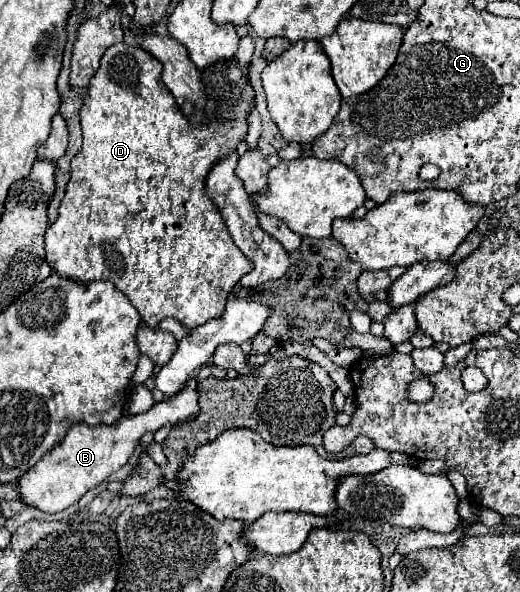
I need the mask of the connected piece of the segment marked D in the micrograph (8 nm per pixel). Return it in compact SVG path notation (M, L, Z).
M120 42L102 56L80 112L84 132L82 150L72 158L70 182L58 208L60 216L48 228L44 248L50 268L62 278L82 284L110 280L126 294L152 330L168 316L192 330L210 318L220 318L232 288L254 268L232 242L214 202L204 194L208 170L220 156L228 156L240 138L246 136L246 114L254 102L254 90L234 60L202 70L208 92L206 112L216 118L208 118L208 124L196 128L180 112L174 96L162 84L160 72L162 64L140 46Z

